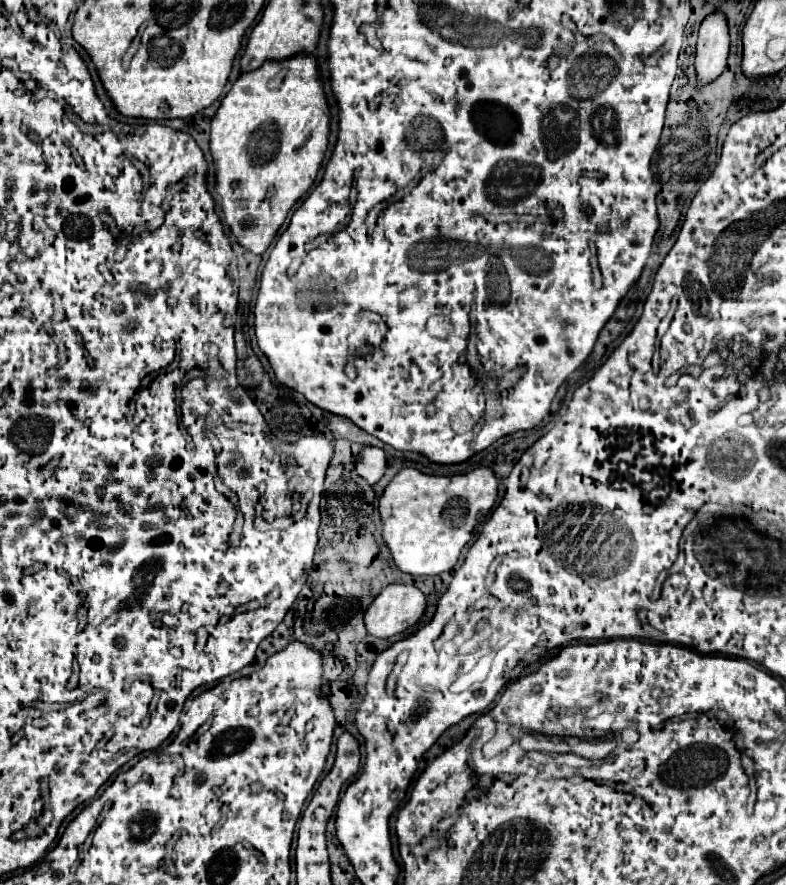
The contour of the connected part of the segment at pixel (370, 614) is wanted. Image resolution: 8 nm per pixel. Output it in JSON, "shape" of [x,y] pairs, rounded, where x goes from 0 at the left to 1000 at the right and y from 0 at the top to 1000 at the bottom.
{"shape":[[[496,660],[466,687],[463,707],[478,721],[496,721],[524,710],[539,694],[542,676],[529,662]]]}

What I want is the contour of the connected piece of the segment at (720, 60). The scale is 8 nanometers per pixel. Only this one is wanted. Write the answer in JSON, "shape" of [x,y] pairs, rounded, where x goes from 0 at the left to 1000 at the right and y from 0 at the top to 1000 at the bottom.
{"shape":[[[919,14],[903,16],[888,38],[885,50],[885,97],[893,99],[908,93],[924,77],[929,43],[926,43],[926,27]]]}

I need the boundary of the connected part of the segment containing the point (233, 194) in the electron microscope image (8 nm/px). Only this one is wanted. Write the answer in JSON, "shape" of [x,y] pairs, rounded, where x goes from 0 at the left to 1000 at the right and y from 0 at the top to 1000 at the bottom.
{"shape":[[[379,61],[374,66],[366,66],[361,70],[341,70],[336,72],[333,77],[323,79],[323,81],[316,81],[316,84],[308,84],[298,97],[293,99],[293,104],[285,108],[275,131],[270,133],[270,142],[267,142],[267,174],[270,174],[270,181],[272,181],[272,208],[275,208],[275,215],[277,215],[277,221],[282,226],[282,240],[288,244],[288,253],[293,258],[293,262],[300,267],[303,276],[331,289],[338,285],[338,280],[346,276],[351,262],[356,260],[359,251],[364,249],[369,235],[392,217],[392,212],[399,208],[402,203],[402,197],[410,188],[410,181],[412,181],[412,174],[415,174],[415,167],[417,167],[417,151],[420,151],[420,124],[417,124],[417,118],[415,118],[415,108],[412,108],[412,102],[410,102],[410,93],[405,90],[405,75],[402,75],[402,68],[399,63],[392,63],[392,61]]]}

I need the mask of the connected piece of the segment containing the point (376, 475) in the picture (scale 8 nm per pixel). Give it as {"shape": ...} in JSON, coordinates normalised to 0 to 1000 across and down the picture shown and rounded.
{"shape":[[[463,504],[453,518],[453,533],[471,549],[476,549],[491,533],[491,513],[486,506]]]}

